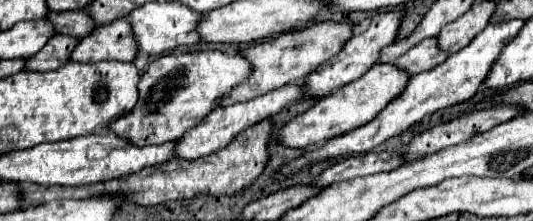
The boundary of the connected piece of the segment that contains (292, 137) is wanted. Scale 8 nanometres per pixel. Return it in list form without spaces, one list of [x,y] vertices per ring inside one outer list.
[[[377,63],[373,65],[363,77],[343,85],[341,89],[333,91],[331,95],[319,99],[313,107],[309,107],[303,115],[293,117],[277,131],[277,141],[291,149],[307,149],[313,145],[321,145],[327,139],[333,139],[341,133],[353,131],[365,123],[369,123],[389,101],[393,101],[409,81],[407,73],[397,69],[391,63]]]

